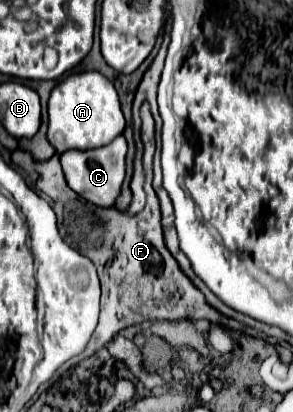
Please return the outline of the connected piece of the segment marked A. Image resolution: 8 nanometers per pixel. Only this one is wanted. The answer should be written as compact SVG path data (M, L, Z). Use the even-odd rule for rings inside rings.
M98 71L72 73L62 79L48 101L48 141L56 153L68 149L96 149L108 145L116 135L124 131L124 115L114 85Z

